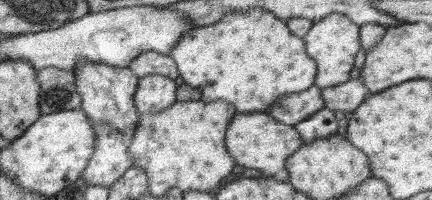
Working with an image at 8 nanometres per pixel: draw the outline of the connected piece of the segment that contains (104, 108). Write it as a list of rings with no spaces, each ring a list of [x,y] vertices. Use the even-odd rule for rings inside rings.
[[[87,59],[80,60],[74,70],[75,88],[81,97],[81,109],[93,123],[107,123],[115,127],[129,140],[139,122],[139,113],[134,103],[138,76],[129,67],[109,66]]]

